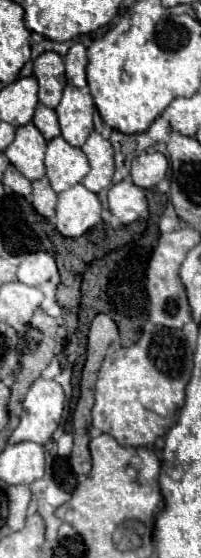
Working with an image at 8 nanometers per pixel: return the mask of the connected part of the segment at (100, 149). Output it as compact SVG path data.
M93 132L87 142L81 148L85 152L85 156L89 158L91 170L89 174L83 178L83 186L91 192L99 192L101 188L111 186L111 178L113 178L113 148L111 142L105 140L101 134Z

